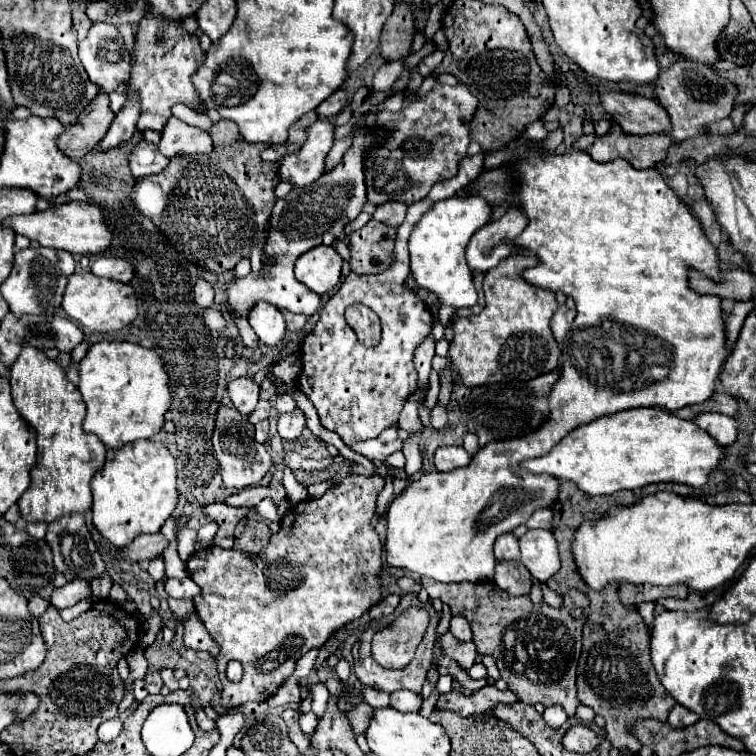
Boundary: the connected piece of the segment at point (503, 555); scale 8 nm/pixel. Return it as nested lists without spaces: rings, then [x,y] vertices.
[[[512,533],[500,535],[494,545],[494,555],[498,561],[520,561],[518,539]]]

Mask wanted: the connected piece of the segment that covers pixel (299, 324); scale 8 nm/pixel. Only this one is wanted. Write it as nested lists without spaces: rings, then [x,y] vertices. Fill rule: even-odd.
[[[280,309],[280,311],[282,311],[282,315],[284,315],[284,319],[286,319],[286,327],[288,327],[288,331],[298,333],[298,331],[304,329],[304,325],[306,325],[306,321],[308,321],[306,315],[294,315],[294,313],[286,311],[286,309]]]

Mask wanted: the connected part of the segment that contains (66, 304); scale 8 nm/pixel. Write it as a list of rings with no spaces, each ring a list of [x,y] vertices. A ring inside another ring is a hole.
[[[78,271],[72,277],[68,277],[68,285],[64,291],[62,309],[68,313],[72,321],[82,325],[88,331],[120,331],[126,325],[130,325],[138,317],[138,301],[136,293],[130,285],[98,277],[90,271]]]

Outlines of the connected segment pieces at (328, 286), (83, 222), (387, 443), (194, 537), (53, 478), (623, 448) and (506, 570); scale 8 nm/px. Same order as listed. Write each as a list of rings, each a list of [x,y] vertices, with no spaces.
[[[318,245],[298,257],[294,275],[308,289],[312,289],[318,295],[324,295],[338,285],[340,267],[342,257],[332,245]]]
[[[68,201],[62,205],[50,205],[42,213],[10,217],[6,219],[6,225],[10,225],[16,233],[26,235],[28,239],[36,239],[42,247],[62,249],[72,255],[98,255],[106,251],[112,243],[110,227],[104,221],[104,209],[96,203],[86,201]]]
[[[394,423],[392,427],[384,429],[380,437],[374,437],[372,441],[364,441],[362,445],[354,445],[352,449],[358,453],[364,453],[364,457],[368,457],[374,463],[384,463],[388,455],[402,449],[402,439],[398,435],[398,429],[400,429],[398,423]]]
[[[184,527],[178,537],[178,553],[182,561],[188,561],[190,555],[196,551],[196,541],[198,541],[198,531],[192,527]]]
[[[24,345],[20,357],[8,369],[14,405],[36,431],[38,443],[38,459],[30,471],[32,483],[18,501],[22,517],[28,523],[50,523],[68,513],[86,513],[92,507],[90,481],[106,461],[106,445],[94,433],[82,429],[86,407],[80,391],[68,381],[64,367],[32,345]]]
[[[636,407],[578,425],[548,455],[528,459],[524,467],[532,473],[548,473],[560,481],[572,481],[588,495],[612,495],[622,489],[634,491],[660,481],[702,487],[710,471],[724,457],[726,447],[694,421],[680,419],[656,407]]]
[[[498,563],[494,583],[510,595],[530,595],[532,575],[522,563]]]

